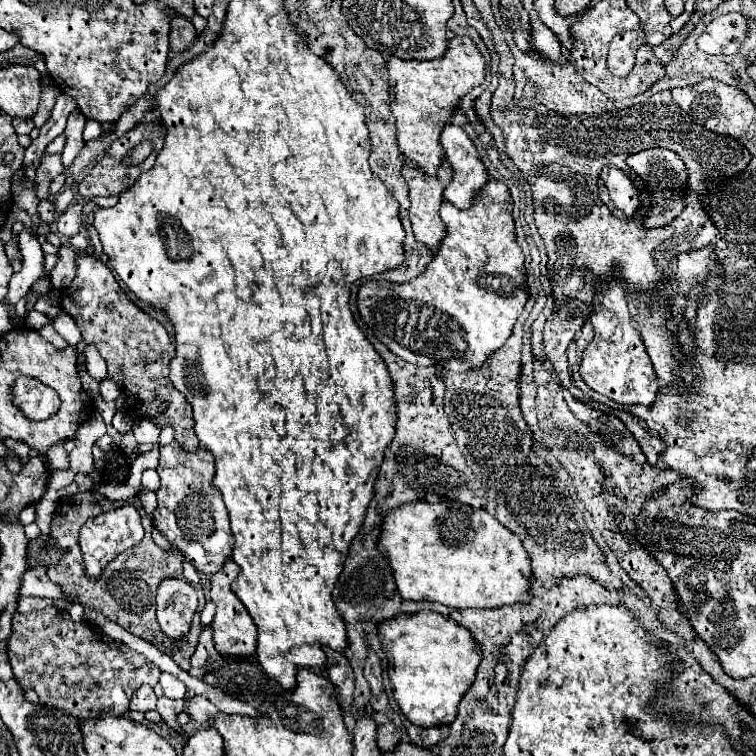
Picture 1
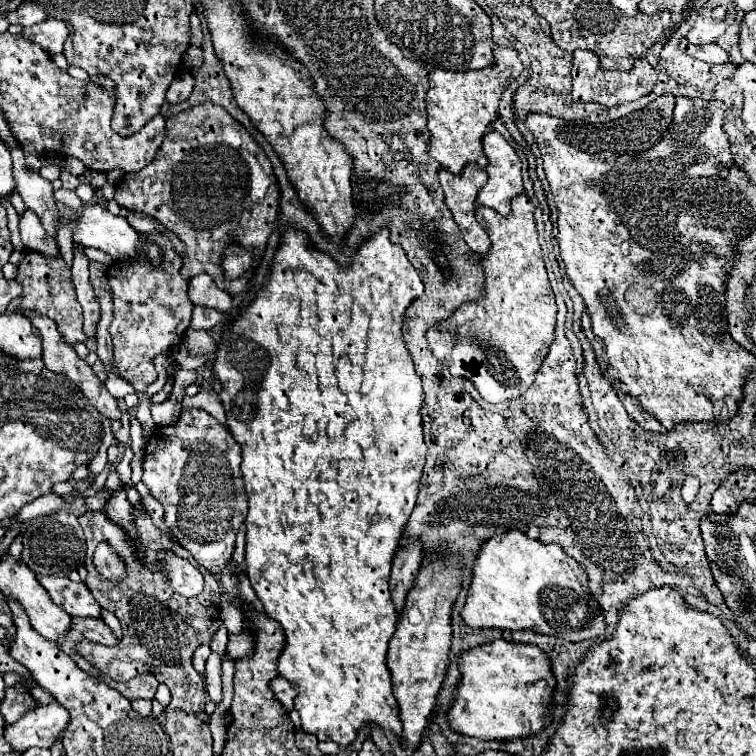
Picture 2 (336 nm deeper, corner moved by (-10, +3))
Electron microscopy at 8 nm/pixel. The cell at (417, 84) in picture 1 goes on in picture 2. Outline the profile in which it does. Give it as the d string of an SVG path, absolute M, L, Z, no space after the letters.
M494 49L494 63L476 71L430 71L430 89L426 93L428 113L428 153L444 169L460 173L466 163L476 163L480 169L486 167L486 155L482 151L482 137L490 129L490 121L496 119L498 101L510 81L522 73L524 65L514 49Z

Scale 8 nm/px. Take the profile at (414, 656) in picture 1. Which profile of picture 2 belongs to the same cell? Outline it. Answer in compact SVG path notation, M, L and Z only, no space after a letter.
M506 639L482 643L458 657L458 669L462 677L456 685L456 699L446 715L456 733L508 741L538 733L550 723L550 717L544 715L548 715L546 707L556 681L548 657L536 645Z

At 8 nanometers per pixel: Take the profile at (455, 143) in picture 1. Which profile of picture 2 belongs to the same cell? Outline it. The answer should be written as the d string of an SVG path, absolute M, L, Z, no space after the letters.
M488 131L482 139L482 145L488 159L488 181L478 191L476 201L484 207L492 207L500 215L508 215L510 201L524 191L520 159L516 151L506 143L506 139L496 131Z

